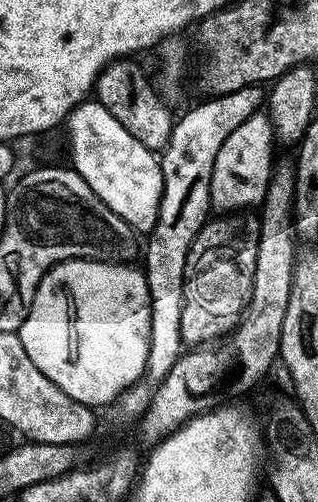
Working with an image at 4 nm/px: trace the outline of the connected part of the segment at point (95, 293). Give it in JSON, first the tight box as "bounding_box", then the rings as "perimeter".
{"bounding_box":[20,258,151,408],"perimeter":[[[76,258],[75,260],[67,260],[61,262],[57,266],[53,266],[43,276],[43,280],[39,284],[39,288],[33,297],[31,308],[25,317],[25,323],[20,328],[21,343],[27,352],[27,356],[35,364],[35,368],[39,368],[39,372],[43,372],[43,376],[47,376],[47,380],[51,380],[59,388],[63,388],[63,392],[67,392],[67,396],[71,396],[71,400],[79,400],[85,406],[100,408],[108,404],[116,403],[118,396],[135,382],[141,381],[145,377],[145,365],[147,364],[147,352],[149,351],[149,341],[151,340],[151,308],[149,307],[149,289],[147,288],[147,280],[144,273],[140,269],[137,270],[133,264],[126,264],[124,261],[119,262],[95,262],[91,258]]]}

